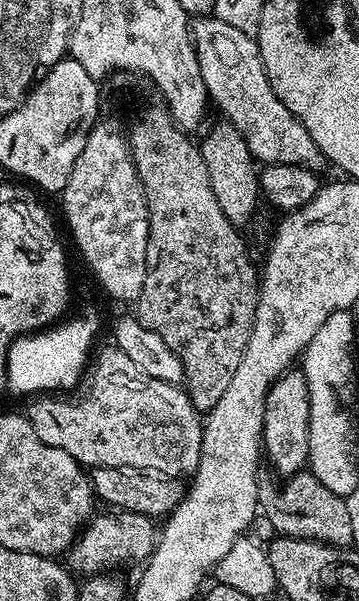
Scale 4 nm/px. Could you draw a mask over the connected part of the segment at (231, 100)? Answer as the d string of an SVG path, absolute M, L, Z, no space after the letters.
M205 16L195 19L191 23L192 43L196 45L196 59L202 68L202 78L208 88L209 99L221 110L234 128L238 128L240 135L246 140L253 158L260 164L290 164L291 166L304 166L313 172L320 172L326 166L324 153L314 144L310 132L301 124L282 100L274 92L260 55L260 44L253 35L238 32L238 28L230 28L221 18Z

